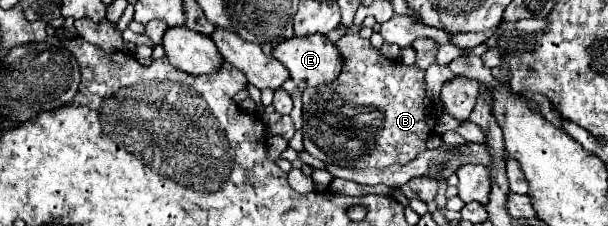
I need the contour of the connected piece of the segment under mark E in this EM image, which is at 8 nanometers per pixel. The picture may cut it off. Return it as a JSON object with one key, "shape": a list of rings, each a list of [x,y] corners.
{"shape":[[[322,34],[294,36],[290,40],[284,40],[278,46],[274,46],[272,56],[286,66],[286,70],[290,72],[290,78],[294,80],[294,84],[300,90],[306,90],[310,86],[332,82],[338,76],[338,70],[342,68],[342,56],[338,54],[336,46],[330,44]]]}

